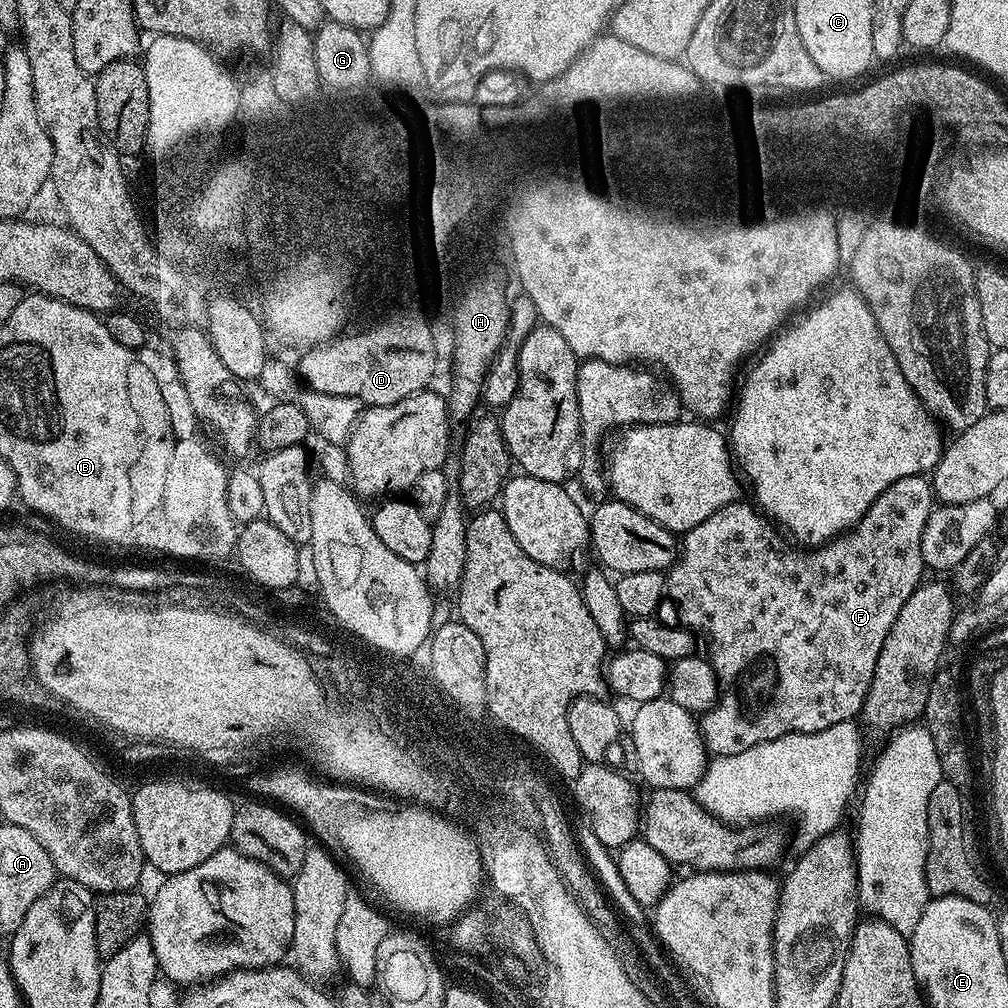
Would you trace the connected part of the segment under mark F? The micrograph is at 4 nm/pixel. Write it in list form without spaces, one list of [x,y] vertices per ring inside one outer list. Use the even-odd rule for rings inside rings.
[[[927,475],[900,478],[873,502],[870,510],[866,510],[866,514],[855,528],[811,550],[801,550],[796,546],[787,548],[784,545],[785,537],[777,531],[773,521],[751,503],[748,503],[749,505],[740,503],[733,502],[726,505],[722,510],[710,514],[706,522],[698,522],[698,526],[683,533],[678,559],[666,572],[666,596],[669,601],[673,600],[676,603],[676,612],[680,615],[679,623],[696,634],[704,631],[704,636],[708,639],[707,659],[712,661],[712,669],[716,672],[717,680],[721,685],[728,687],[729,684],[732,687],[732,696],[736,699],[736,712],[728,712],[727,699],[721,698],[709,712],[703,713],[699,721],[700,733],[704,736],[704,746],[713,757],[733,756],[750,750],[750,746],[758,746],[758,742],[782,738],[791,732],[802,734],[821,732],[830,726],[838,726],[838,722],[855,721],[861,715],[864,699],[868,697],[872,685],[874,670],[878,666],[878,654],[882,654],[882,646],[890,634],[890,626],[894,626],[898,612],[902,610],[902,606],[906,606],[906,598],[910,598],[925,579],[922,530],[926,526],[926,518],[930,518],[934,507],[934,493],[933,481]]]

